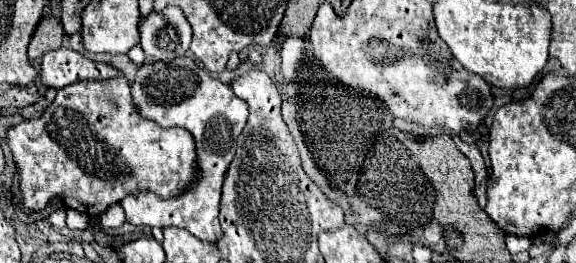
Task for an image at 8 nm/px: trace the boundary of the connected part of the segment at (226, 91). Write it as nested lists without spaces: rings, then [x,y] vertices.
[[[191,58],[143,64],[131,84],[131,102],[143,118],[153,120],[163,128],[179,126],[193,134],[197,148],[197,178],[173,198],[161,198],[155,192],[145,190],[125,196],[119,204],[125,210],[127,222],[135,226],[185,228],[203,242],[217,242],[223,236],[217,218],[223,176],[235,156],[235,140],[247,122],[247,104],[235,96],[231,86],[211,78],[209,72]]]

